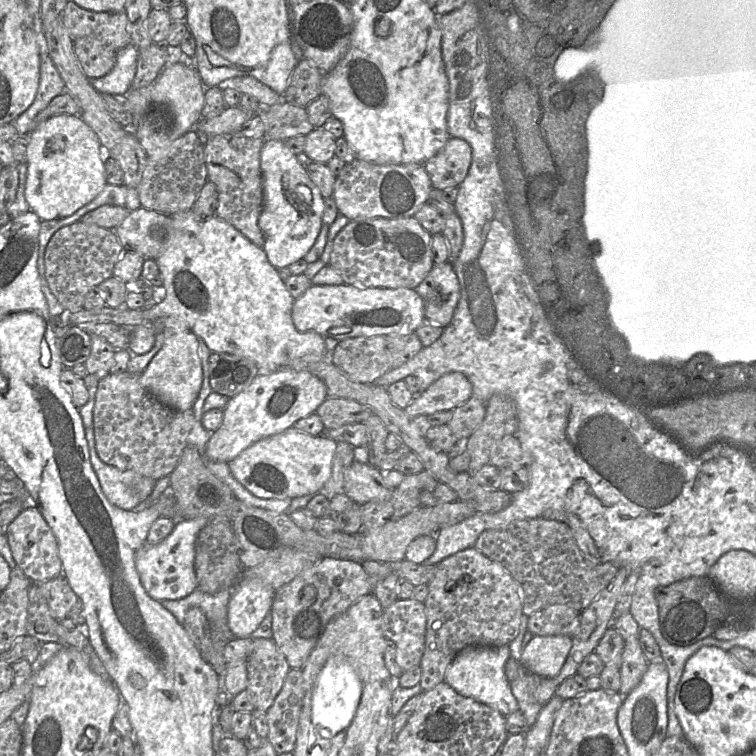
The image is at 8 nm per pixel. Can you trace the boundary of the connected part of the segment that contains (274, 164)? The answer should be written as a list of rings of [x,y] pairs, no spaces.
[[[269,139],[264,143],[260,166],[264,202],[258,224],[265,237],[263,250],[274,268],[288,267],[314,245],[323,224],[325,199],[284,141]]]

